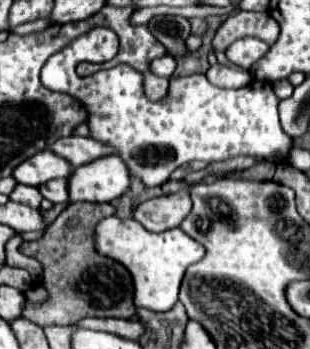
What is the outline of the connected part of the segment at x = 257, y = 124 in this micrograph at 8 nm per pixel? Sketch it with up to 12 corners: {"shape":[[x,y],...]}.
{"shape":[[97,26],[41,70],[89,110],[145,186],[193,160],[287,162],[271,82],[173,78],[151,102],[131,66],[87,78],[117,34]]}

